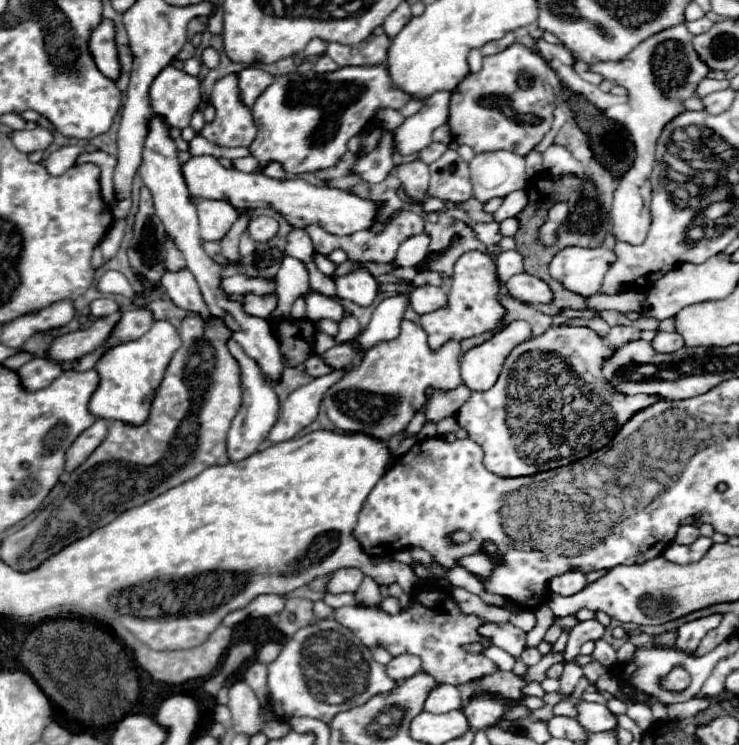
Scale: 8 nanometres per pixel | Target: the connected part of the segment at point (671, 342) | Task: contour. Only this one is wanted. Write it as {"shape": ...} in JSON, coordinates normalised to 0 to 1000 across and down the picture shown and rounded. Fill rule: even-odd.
{"shape":[[[892,444],[886,450],[886,455],[881,458],[881,466],[889,474],[913,474],[913,471],[919,471],[924,466],[924,458],[922,458],[919,447],[897,447],[897,444]]]}

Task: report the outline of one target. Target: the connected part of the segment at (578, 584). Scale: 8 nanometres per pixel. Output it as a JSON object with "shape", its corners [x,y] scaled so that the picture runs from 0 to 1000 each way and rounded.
{"shape":[[[775,764],[775,766],[767,766],[767,769],[759,772],[759,774],[751,774],[743,788],[746,788],[748,796],[762,799],[762,801],[770,801],[773,796],[786,793],[792,785],[794,785],[792,772],[789,772],[786,766],[781,766],[781,764]]]}

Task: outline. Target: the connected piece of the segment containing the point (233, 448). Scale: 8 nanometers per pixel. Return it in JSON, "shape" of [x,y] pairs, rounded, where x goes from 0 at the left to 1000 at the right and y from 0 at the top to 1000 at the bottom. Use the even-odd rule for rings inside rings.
{"shape":[[[310,458],[310,468],[313,468],[315,479],[321,479],[321,485],[326,485],[326,501],[332,501],[326,554],[321,554],[321,560],[315,562],[315,570],[313,570],[313,579],[310,579],[310,592],[307,592],[313,619],[326,619],[326,616],[342,611],[348,605],[350,595],[361,589],[367,573],[375,565],[378,538],[375,538],[369,519],[359,517],[359,511],[353,511],[353,506],[348,506],[348,490],[342,490],[342,485],[337,485],[337,479],[332,479],[332,474],[326,474],[326,466],[318,458]]]}

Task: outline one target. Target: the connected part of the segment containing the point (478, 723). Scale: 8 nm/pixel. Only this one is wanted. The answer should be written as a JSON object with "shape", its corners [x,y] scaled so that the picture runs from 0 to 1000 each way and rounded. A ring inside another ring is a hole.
{"shape":[[[645,928],[629,944],[629,960],[640,979],[654,979],[656,973],[675,968],[694,946],[710,946],[716,952],[729,952],[735,941],[729,936],[708,936],[708,938],[683,938],[678,933],[667,933],[662,928]]]}

